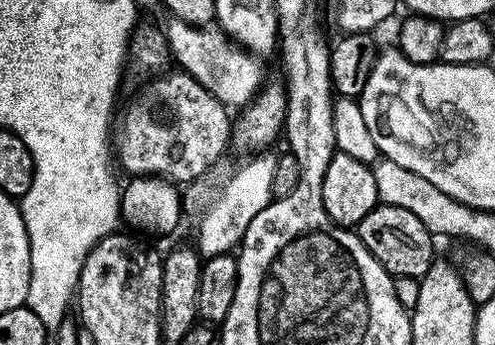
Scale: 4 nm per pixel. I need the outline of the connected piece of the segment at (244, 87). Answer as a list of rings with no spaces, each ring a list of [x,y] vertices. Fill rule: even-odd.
[[[171,17],[165,25],[167,45],[171,49],[174,64],[182,72],[201,84],[226,107],[242,107],[263,88],[263,65],[258,56],[248,53],[241,45],[235,44],[218,27],[192,27],[181,19]]]

